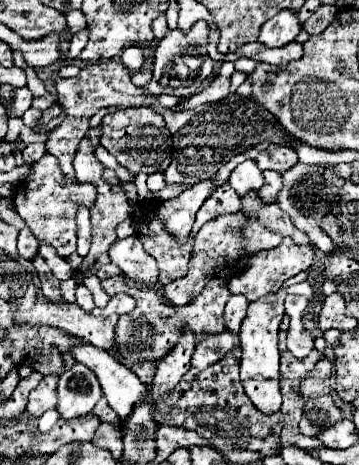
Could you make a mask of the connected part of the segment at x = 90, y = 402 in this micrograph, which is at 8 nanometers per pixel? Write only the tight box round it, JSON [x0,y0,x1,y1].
[57,363,101,419]

